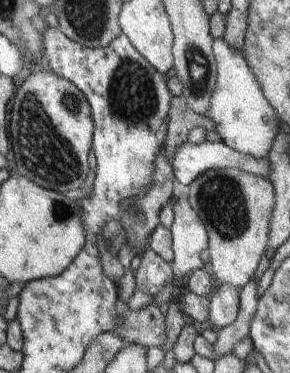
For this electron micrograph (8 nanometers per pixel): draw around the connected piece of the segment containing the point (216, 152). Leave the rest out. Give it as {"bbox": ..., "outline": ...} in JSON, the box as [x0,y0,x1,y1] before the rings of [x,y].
{"bbox":[172,141,271,185],"outline":[[[186,141],[177,149],[172,168],[179,183],[190,185],[201,172],[221,168],[235,168],[267,178],[271,162],[267,158],[257,159],[239,153],[223,142],[205,141],[193,145]]]}

